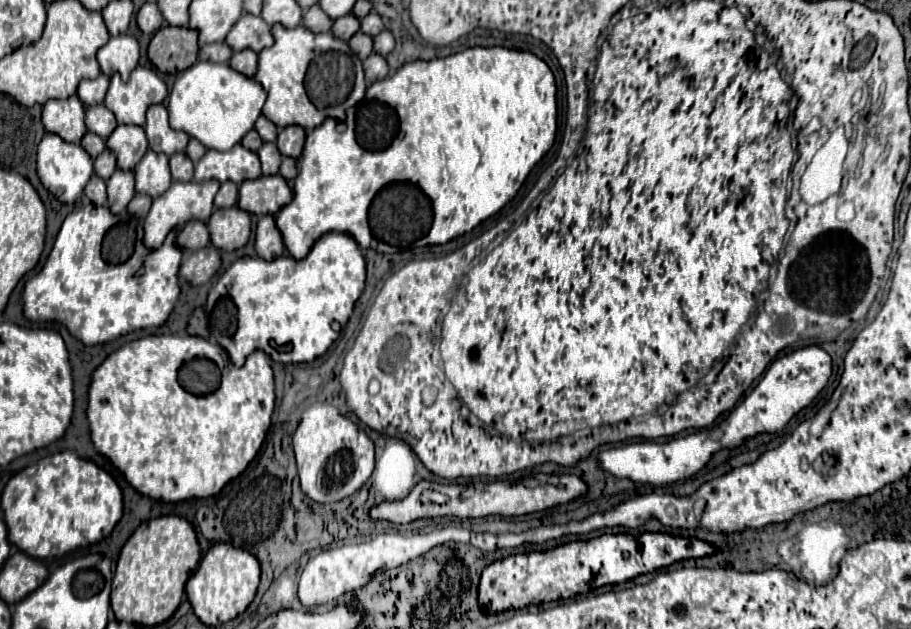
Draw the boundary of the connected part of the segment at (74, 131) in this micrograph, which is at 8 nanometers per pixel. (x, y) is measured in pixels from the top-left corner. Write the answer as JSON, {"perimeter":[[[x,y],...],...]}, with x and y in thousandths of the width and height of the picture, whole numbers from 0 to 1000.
{"perimeter":[[[86,153],[50,162],[46,175],[46,197],[53,210],[64,213],[70,226],[88,226],[88,219],[94,213],[90,162]]]}

